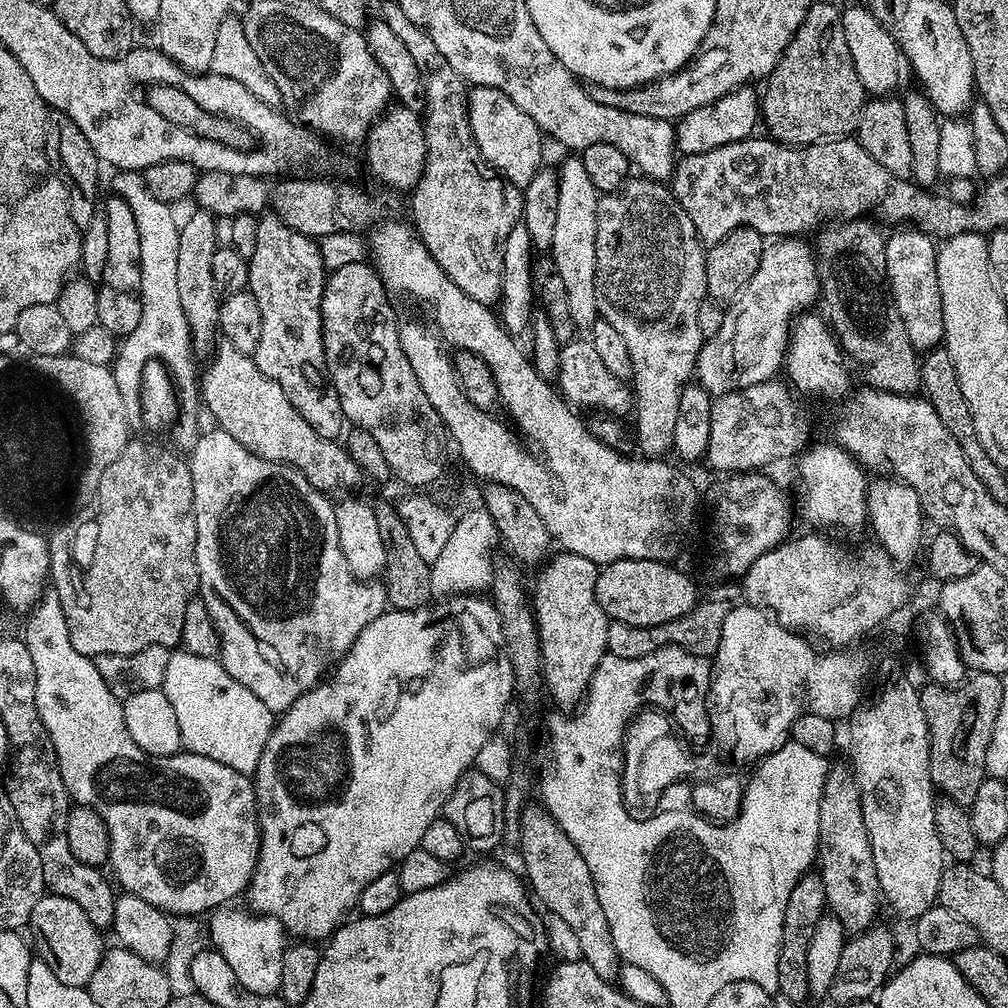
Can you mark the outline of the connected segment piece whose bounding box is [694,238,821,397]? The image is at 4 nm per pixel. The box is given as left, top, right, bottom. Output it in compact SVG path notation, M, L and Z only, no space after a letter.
M780 238L769 243L750 282L723 309L722 326L700 347L695 379L713 397L773 379L786 359L786 337L794 317L811 309L820 295L813 245L804 238Z

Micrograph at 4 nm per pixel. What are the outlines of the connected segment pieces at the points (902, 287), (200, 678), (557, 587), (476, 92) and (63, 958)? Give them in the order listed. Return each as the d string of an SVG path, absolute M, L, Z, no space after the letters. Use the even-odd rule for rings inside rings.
M900 226L893 236L885 239L886 274L888 290L902 314L906 334L917 350L931 350L943 341L942 294L938 290L938 270L936 269L937 241L915 226Z
M176 650L169 655L166 662L166 678L164 693L170 698L170 706L174 706L174 715L178 718L181 745L187 751L214 758L214 762L222 762L222 766L230 766L230 770L238 770L243 776L251 777L258 766L258 758L262 758L262 750L270 738L274 727L274 714L266 702L261 702L242 682L230 678L224 665L216 658L198 658L183 650Z
M557 551L537 571L540 573L536 576L536 593L533 591L530 596L540 636L542 684L546 692L548 688L553 702L564 708L575 709L585 699L594 670L608 652L606 630L610 621L602 606L598 606L597 571L598 566L590 558Z
M490 86L473 87L468 93L468 121L482 158L486 158L489 166L496 169L514 187L524 189L530 178L540 172L545 163L545 137L534 118L518 110L518 106L514 106L514 102L510 102L510 98L502 94L502 90L494 90Z
M45 894L40 897L38 906L34 906L28 924L32 928L31 939L35 951L39 959L44 960L50 970L54 970L54 978L58 978L58 982L66 982L66 986L87 986L90 978L94 978L94 970L98 970L98 962L104 957L106 943L100 937L103 936L101 929L96 928L90 918L86 918L86 913L79 908L78 902Z

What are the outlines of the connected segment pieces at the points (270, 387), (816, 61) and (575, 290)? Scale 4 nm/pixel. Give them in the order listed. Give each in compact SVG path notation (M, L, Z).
M224 342L215 349L212 358L208 369L199 373L198 396L201 401L204 399L209 414L216 419L215 427L242 442L242 446L258 458L296 468L310 486L322 493L332 494L335 488L356 490L352 488L359 486L362 473L354 458L350 458L347 447L339 439L322 438L322 434L294 410L282 386L258 370L252 356L242 354Z
M814 2L808 11L808 17L802 22L802 26L798 26L798 30L794 34L794 38L790 42L790 46L786 46L786 50L782 54L782 58L778 62L778 66L774 66L774 70L768 77L762 88L762 124L768 127L767 135L771 139L789 146L803 146L806 144L818 144L833 138L848 138L855 133L860 115L866 103L866 93L862 82L858 82L858 74L854 70L854 62L850 58L850 46L846 46L846 30L842 30L842 11L839 7L835 8L832 4L820 4Z
M572 154L569 160L564 160L556 172L558 182L557 213L554 217L554 242L550 249L550 257L556 263L556 276L560 279L562 294L566 298L566 306L570 318L574 318L577 329L591 329L594 321L598 319L596 310L596 202L598 193L594 182L590 182L586 175L586 166L582 166L579 155Z

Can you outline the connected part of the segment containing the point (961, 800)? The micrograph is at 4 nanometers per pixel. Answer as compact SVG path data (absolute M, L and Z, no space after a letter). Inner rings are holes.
M973 671L971 675L960 681L955 686L945 686L943 684L934 684L931 682L925 683L925 688L919 689L920 705L926 714L926 722L928 723L928 745L930 746L930 778L933 785L940 788L941 793L946 794L947 799L955 800L957 804L967 805L974 798L974 794L978 794L978 786L982 786L982 782L986 779L984 767L986 766L986 746L990 746L990 734L994 730L994 722L998 718L998 706L1002 706L1002 686L1005 681L994 675L992 672Z

